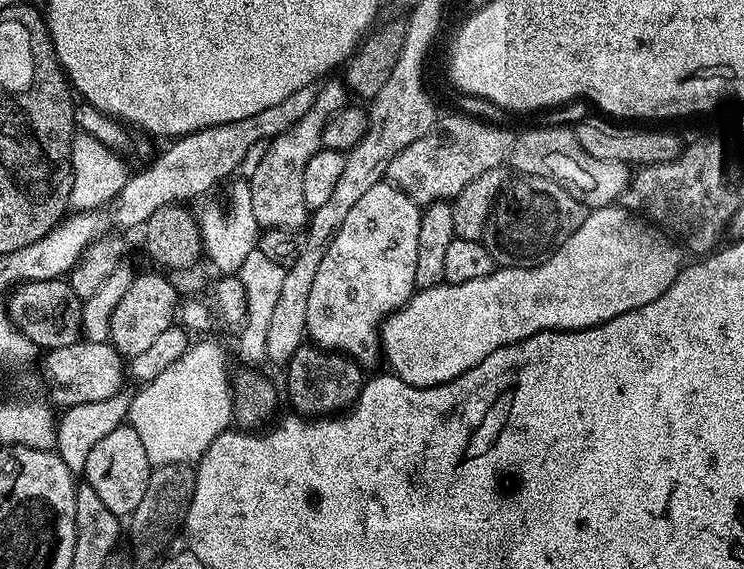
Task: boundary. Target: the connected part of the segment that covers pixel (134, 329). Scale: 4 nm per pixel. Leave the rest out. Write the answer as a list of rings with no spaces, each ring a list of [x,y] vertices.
[[[144,272],[132,280],[132,285],[125,287],[120,294],[120,301],[115,307],[113,316],[110,318],[110,330],[108,340],[120,351],[121,356],[131,358],[142,354],[159,336],[162,330],[173,327],[178,316],[178,299],[176,300],[176,288],[164,276],[156,272]]]

